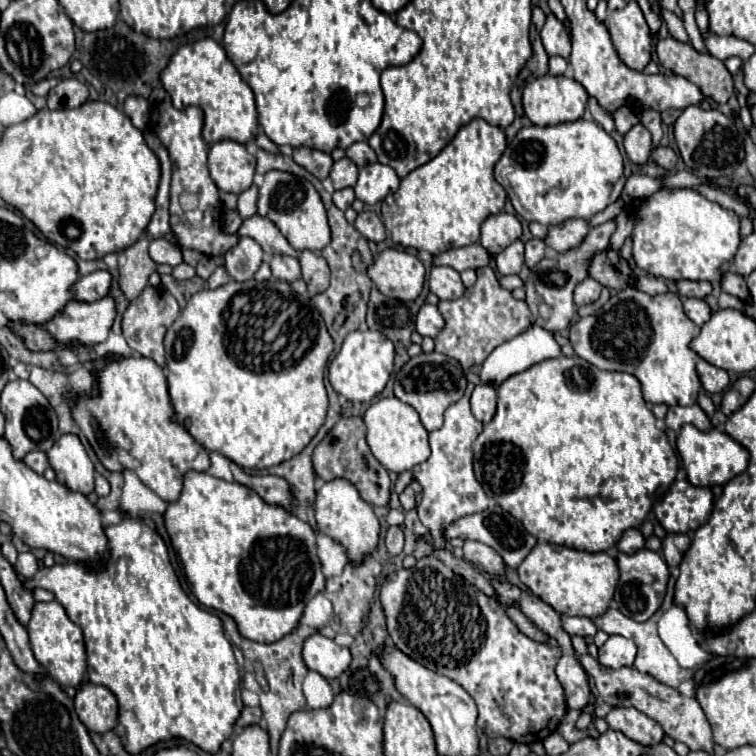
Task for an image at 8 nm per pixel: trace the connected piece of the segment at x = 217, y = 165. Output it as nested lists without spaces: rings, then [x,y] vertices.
[[[220,140],[210,146],[208,170],[214,184],[222,192],[240,194],[252,186],[256,172],[256,158],[244,144],[234,140]]]

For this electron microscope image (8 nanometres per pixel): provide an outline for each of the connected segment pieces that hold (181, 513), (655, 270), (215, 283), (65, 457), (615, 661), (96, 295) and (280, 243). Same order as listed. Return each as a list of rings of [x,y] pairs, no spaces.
[[[190,470],[184,478],[182,494],[176,502],[168,504],[164,514],[166,530],[184,564],[186,578],[190,580],[192,594],[206,608],[222,610],[232,616],[238,630],[248,640],[272,644],[288,636],[298,624],[308,600],[324,590],[324,576],[316,554],[316,534],[312,526],[284,506],[266,504],[252,488],[238,482],[226,482],[206,472]]]
[[[662,188],[650,198],[638,202],[634,206],[634,260],[636,264],[650,272],[656,278],[668,278],[668,280],[708,280],[708,282],[720,282],[722,276],[732,268],[734,254],[740,244],[740,218],[732,212],[722,208],[716,202],[706,200],[702,194],[698,194],[694,188]]]
[[[218,266],[218,268],[212,272],[210,280],[208,280],[208,288],[218,288],[218,286],[222,286],[222,284],[226,284],[226,282],[228,282],[228,274],[226,274],[226,270],[224,270],[222,266]]]
[[[62,434],[54,446],[50,448],[48,452],[48,460],[50,460],[50,466],[56,470],[56,478],[58,482],[66,484],[72,492],[80,492],[80,494],[90,494],[94,490],[94,464],[92,460],[88,458],[80,438],[76,434]]]
[[[610,636],[598,648],[598,662],[608,668],[632,666],[636,658],[636,644],[624,636]]]
[[[96,270],[88,276],[82,276],[72,292],[74,292],[74,298],[76,300],[82,300],[82,302],[96,302],[100,298],[104,298],[110,290],[110,284],[112,284],[112,276],[108,270]]]
[[[258,214],[242,220],[242,226],[238,228],[236,236],[250,236],[250,238],[254,238],[262,246],[262,250],[266,254],[270,254],[270,256],[274,256],[274,254],[298,256],[296,250],[282,236],[282,232],[278,232],[276,224],[272,220],[266,220],[264,216],[258,216]]]

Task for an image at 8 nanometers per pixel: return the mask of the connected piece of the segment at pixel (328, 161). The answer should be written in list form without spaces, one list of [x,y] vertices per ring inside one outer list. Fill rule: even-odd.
[[[294,148],[294,162],[304,166],[310,174],[314,174],[318,180],[324,180],[328,178],[330,174],[330,168],[334,164],[332,156],[326,154],[326,152],[320,152],[320,150],[314,150],[314,148]]]

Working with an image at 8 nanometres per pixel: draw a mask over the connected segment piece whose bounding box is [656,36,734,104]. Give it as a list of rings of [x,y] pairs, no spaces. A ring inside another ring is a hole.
[[[668,36],[668,38],[660,38],[658,44],[656,44],[656,52],[658,52],[658,58],[660,58],[660,64],[664,68],[668,68],[670,72],[674,74],[680,74],[684,78],[688,78],[692,84],[696,84],[700,88],[700,92],[706,96],[706,98],[712,98],[714,102],[718,104],[726,104],[730,94],[734,92],[734,80],[732,80],[732,74],[726,70],[724,62],[710,56],[710,54],[700,54],[692,48],[692,44],[684,44],[684,42],[678,42],[676,38]]]

